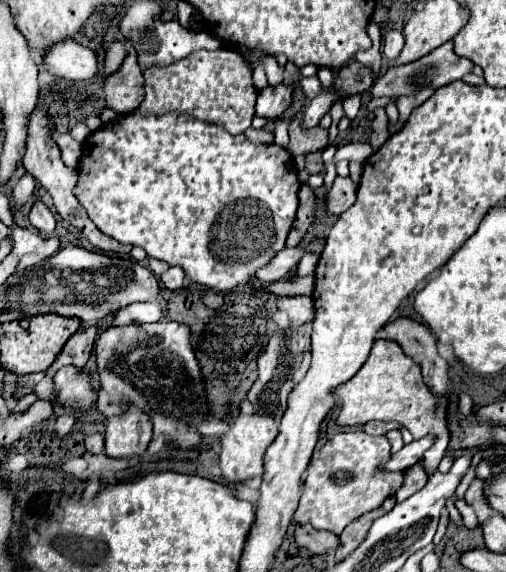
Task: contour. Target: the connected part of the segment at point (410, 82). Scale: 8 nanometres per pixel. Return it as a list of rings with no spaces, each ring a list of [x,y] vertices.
[[[451,42],[435,48],[433,52],[429,52],[427,56],[409,62],[405,66],[399,68],[389,68],[383,76],[379,76],[373,84],[373,96],[401,96],[401,94],[413,94],[419,92],[421,88],[429,86],[429,88],[441,88],[443,84],[451,84],[455,80],[461,80],[465,74],[469,74],[473,68],[473,62],[469,62],[467,58],[459,58],[453,52]]]

